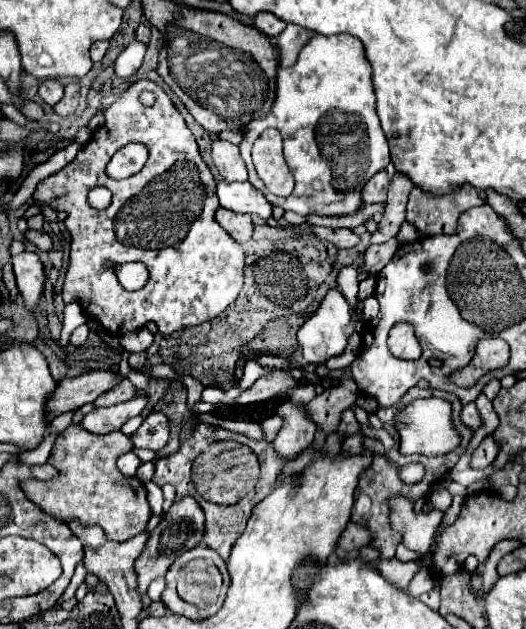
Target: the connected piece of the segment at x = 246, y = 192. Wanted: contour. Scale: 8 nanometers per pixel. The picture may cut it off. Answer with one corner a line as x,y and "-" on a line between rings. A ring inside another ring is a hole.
219,182
217,184
219,204
233,212
245,212
269,220
273,216
273,206
267,198
251,186
251,182

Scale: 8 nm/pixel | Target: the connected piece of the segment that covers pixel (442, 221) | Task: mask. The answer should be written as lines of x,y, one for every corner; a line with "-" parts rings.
463,184
459,192
449,192
443,196
413,186
407,202
407,220
413,222
425,236
453,234
461,212
481,206
484,202
479,191
469,184

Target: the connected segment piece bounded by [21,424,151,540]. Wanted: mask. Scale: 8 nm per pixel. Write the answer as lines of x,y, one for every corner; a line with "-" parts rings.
71,424
57,436
49,456
49,464
59,470
59,478
49,482
27,480
21,488
35,506
63,524
77,520
81,526
103,528
107,540
129,540
143,532
151,518
151,506
141,480
123,476
115,466
117,456
129,450
133,450
133,444
123,432
93,434

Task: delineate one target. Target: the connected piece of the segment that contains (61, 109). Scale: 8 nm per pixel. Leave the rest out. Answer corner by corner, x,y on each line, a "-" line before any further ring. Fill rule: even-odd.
73,82
73,84
67,84
65,86
65,94
63,98
53,106
53,110
61,116
67,116
67,114
73,114
75,108
77,108
77,102
79,102
79,84

